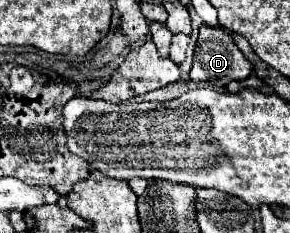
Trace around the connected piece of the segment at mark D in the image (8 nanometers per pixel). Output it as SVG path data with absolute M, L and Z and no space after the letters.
M202 24L198 44L196 44L196 50L194 50L194 64L192 64L192 70L190 70L190 80L196 82L196 84L202 82L202 84L210 84L214 88L222 88L222 86L230 84L232 80L242 82L250 74L252 74L252 64L238 50L230 32L224 30L224 28L212 28L212 26Z

